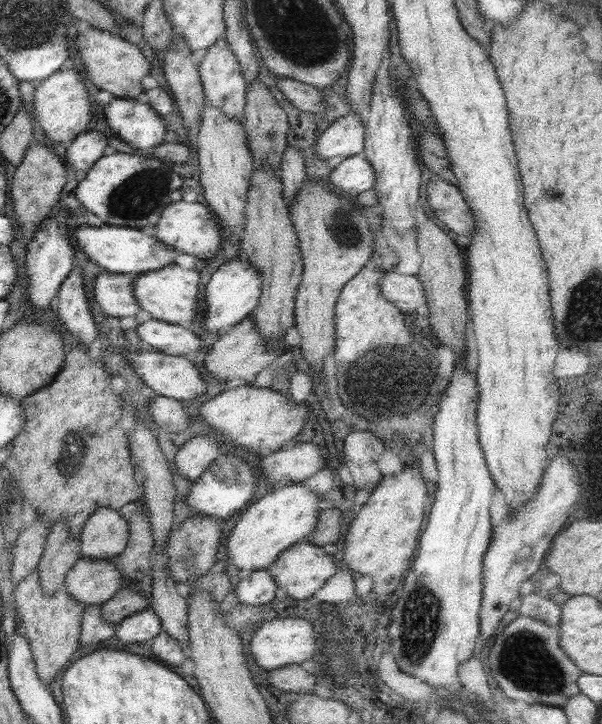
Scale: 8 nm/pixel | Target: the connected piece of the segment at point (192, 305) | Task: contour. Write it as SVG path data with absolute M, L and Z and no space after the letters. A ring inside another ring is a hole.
M177 264L165 265L140 275L132 276L132 293L137 301L139 310L134 316L138 323L153 319L174 325L188 325L195 316L197 308L197 286L199 276L191 269L182 269Z

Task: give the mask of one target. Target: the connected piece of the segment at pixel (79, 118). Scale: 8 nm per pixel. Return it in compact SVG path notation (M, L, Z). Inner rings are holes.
M71 59L65 60L61 68L59 68L57 71L54 72L54 74L51 74L48 78L45 78L45 80L36 83L35 91L33 92L33 104L31 104L31 117L35 122L37 122L37 126L41 128L41 134L43 134L43 138L45 138L45 142L49 142L52 147L55 147L60 150L61 146L64 148L71 144L71 142L80 134L84 133L86 131L87 122L89 122L89 112L90 112L90 104L87 100L87 90L85 89L85 86L83 85L83 82L81 80L81 74L79 71L76 70L74 67Z

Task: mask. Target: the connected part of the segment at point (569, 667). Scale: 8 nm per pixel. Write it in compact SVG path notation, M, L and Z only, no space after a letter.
M532 591L519 595L514 605L519 610L519 616L493 638L487 664L497 688L507 698L523 700L526 704L561 707L569 697L578 694L576 680L583 673L560 649L555 629L559 624L560 605L554 603L550 595L541 597L537 594L537 591Z

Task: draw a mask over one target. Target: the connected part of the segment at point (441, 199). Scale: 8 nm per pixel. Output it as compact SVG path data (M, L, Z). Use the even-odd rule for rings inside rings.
M429 180L425 186L426 201L439 224L457 236L470 237L474 227L473 215L467 209L459 189L447 181Z

